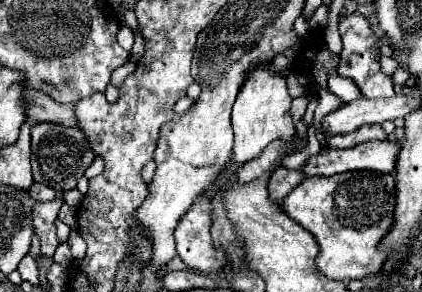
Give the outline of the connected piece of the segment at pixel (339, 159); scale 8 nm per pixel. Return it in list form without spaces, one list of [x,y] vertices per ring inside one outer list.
[[[367,141],[351,149],[337,149],[327,145],[317,155],[305,161],[303,173],[307,177],[313,175],[331,177],[335,173],[359,171],[359,169],[389,173],[395,167],[397,153],[399,153],[399,145],[389,141]]]

